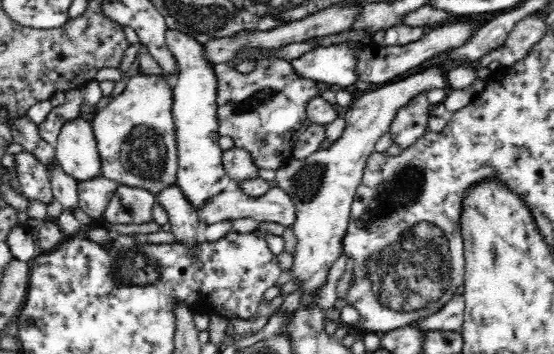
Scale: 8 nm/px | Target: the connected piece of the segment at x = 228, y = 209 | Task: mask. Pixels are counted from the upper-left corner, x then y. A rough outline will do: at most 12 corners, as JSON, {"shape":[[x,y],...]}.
{"shape":[[233,186],[197,213],[208,225],[253,218],[292,227],[296,205],[280,187],[256,198]]}

